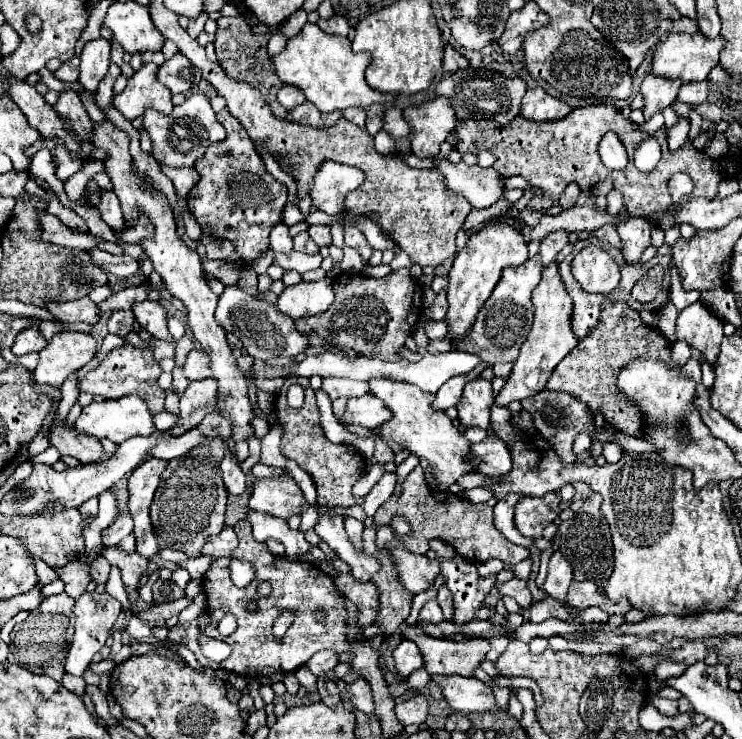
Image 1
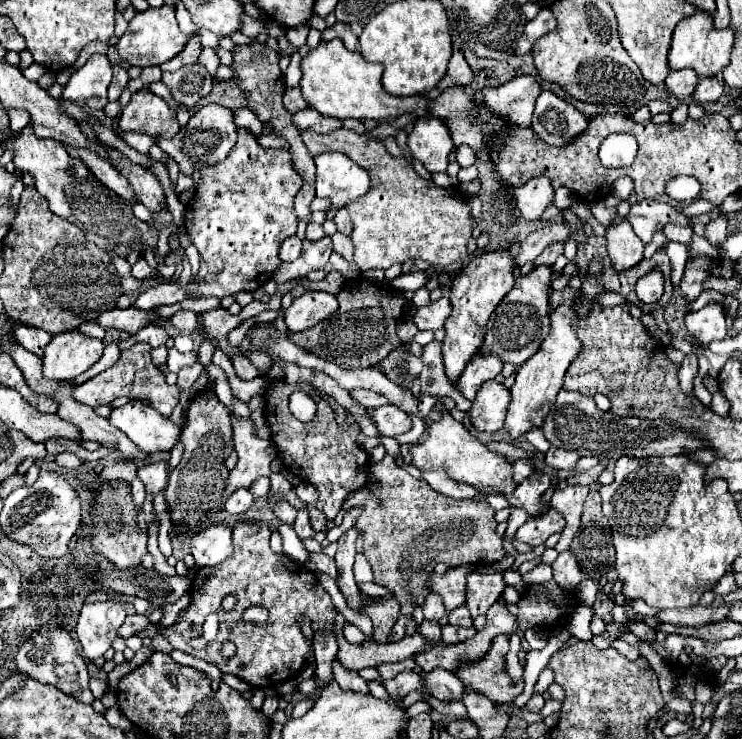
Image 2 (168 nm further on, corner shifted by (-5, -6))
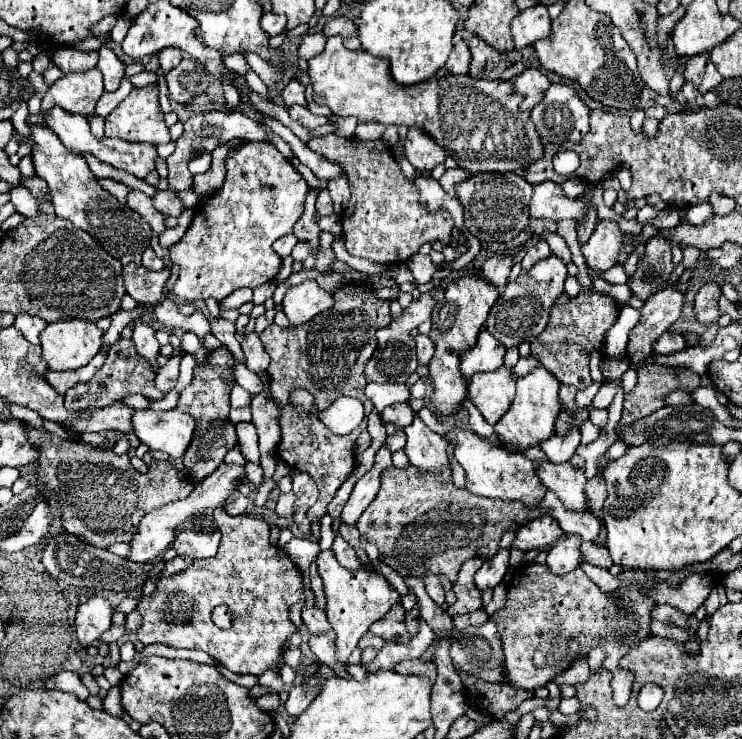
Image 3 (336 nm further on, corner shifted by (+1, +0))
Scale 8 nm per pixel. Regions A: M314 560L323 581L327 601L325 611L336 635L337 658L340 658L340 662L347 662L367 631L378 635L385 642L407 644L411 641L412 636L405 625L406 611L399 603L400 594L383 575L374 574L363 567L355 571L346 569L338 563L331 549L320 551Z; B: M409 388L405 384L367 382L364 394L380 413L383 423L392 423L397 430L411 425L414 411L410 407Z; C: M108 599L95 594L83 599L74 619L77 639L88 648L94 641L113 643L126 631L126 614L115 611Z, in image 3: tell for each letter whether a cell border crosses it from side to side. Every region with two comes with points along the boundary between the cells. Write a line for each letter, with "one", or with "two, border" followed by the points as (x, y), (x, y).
A: two, border (398, 603), (394, 604), (378, 618), (368, 628), (369, 630)
B: two, border (408, 401), (385, 406), (379, 412)
C: two, border (115, 611), (112, 614), (110, 626), (100, 638)

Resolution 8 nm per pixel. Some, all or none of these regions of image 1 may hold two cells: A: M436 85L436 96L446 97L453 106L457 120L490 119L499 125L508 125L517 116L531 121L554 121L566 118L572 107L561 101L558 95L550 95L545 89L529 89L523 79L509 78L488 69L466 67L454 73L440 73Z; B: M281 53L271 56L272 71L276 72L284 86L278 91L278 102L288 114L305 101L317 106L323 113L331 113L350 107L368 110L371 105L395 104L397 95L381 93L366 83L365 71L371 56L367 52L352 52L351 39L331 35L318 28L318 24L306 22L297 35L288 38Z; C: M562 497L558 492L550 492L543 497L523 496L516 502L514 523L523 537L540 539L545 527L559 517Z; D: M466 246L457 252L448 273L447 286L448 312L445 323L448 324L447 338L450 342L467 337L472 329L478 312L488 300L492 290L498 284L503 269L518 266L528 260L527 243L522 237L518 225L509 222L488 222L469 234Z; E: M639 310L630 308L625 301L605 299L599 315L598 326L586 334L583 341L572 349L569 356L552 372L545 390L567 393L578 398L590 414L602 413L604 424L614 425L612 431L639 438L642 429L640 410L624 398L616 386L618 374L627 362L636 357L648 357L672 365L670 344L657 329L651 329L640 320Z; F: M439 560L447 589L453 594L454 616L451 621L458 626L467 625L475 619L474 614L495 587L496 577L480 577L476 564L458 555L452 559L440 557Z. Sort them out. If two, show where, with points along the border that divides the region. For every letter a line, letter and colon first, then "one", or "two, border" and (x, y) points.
A: two, border (528, 88), (521, 99), (519, 115)
B: two, border (285, 84), (289, 83), (296, 86), (303, 92), (307, 100)
C: one
D: one
E: one
F: one

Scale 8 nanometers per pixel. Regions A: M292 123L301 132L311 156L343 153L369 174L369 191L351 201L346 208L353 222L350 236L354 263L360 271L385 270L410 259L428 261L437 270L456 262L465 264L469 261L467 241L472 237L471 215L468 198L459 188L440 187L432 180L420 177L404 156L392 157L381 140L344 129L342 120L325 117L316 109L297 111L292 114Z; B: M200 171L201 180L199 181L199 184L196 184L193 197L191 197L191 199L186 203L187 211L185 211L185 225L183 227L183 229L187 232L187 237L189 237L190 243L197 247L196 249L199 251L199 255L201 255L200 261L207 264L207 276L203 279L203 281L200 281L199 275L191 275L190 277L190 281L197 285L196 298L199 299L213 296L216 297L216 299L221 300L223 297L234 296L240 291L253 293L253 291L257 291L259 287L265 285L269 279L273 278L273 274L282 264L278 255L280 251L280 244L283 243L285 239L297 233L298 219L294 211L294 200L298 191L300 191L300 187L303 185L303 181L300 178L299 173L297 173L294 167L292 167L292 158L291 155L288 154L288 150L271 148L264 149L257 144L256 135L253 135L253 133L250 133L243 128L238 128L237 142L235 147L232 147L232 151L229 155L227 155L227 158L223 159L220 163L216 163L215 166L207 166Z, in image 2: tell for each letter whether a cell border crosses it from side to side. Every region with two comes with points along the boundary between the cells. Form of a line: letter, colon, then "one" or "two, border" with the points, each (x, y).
A: two, border (342, 128), (325, 133), (309, 129), (301, 132)
B: one

